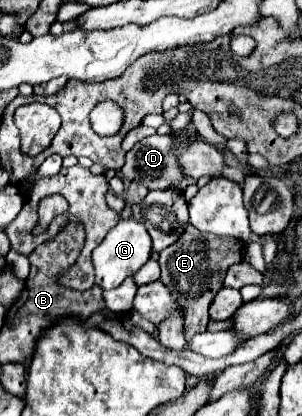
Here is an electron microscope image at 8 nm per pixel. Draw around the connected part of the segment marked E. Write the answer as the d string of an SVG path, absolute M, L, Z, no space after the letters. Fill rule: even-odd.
M188 226L186 232L176 240L170 248L160 252L160 280L174 292L174 298L182 302L184 310L184 336L186 342L190 342L190 336L206 332L206 324L210 322L208 308L214 300L214 296L224 286L224 274L228 266L242 260L244 242L230 240L226 236L210 236L204 232L198 232L194 226ZM204 278L204 286L200 286L200 280Z

